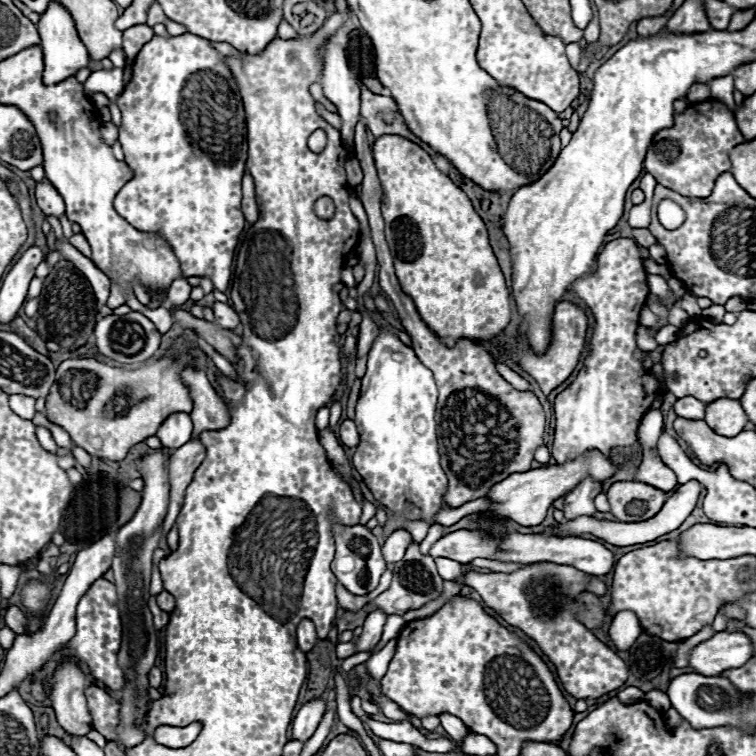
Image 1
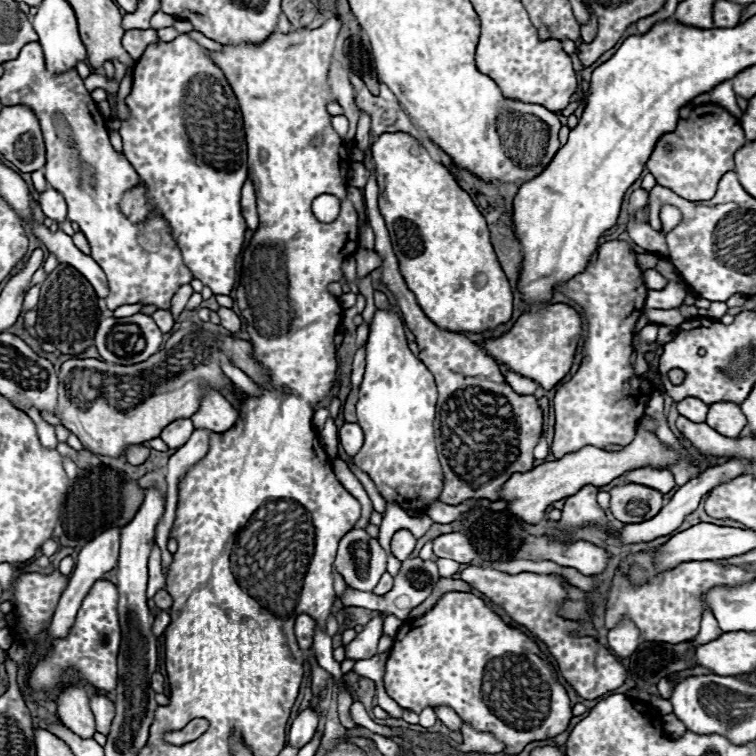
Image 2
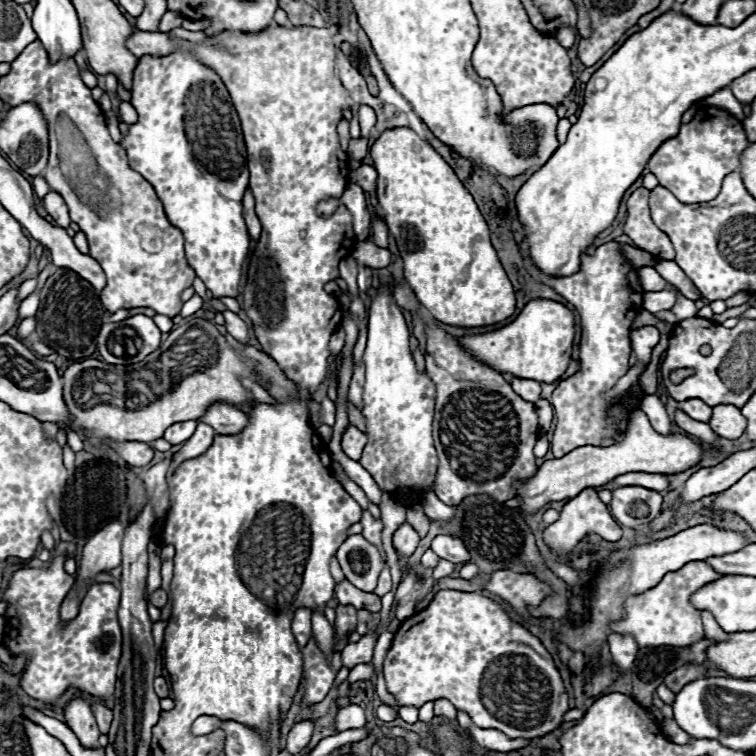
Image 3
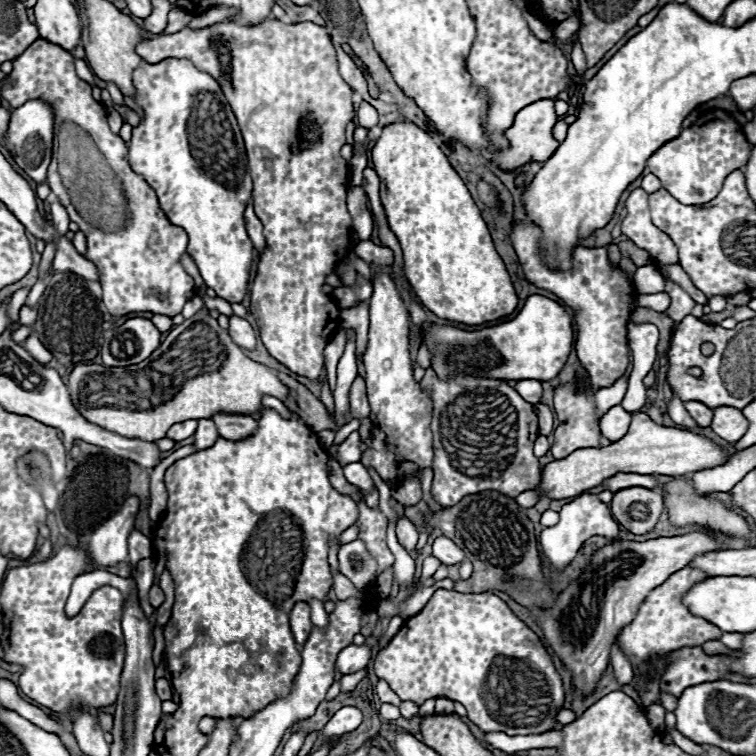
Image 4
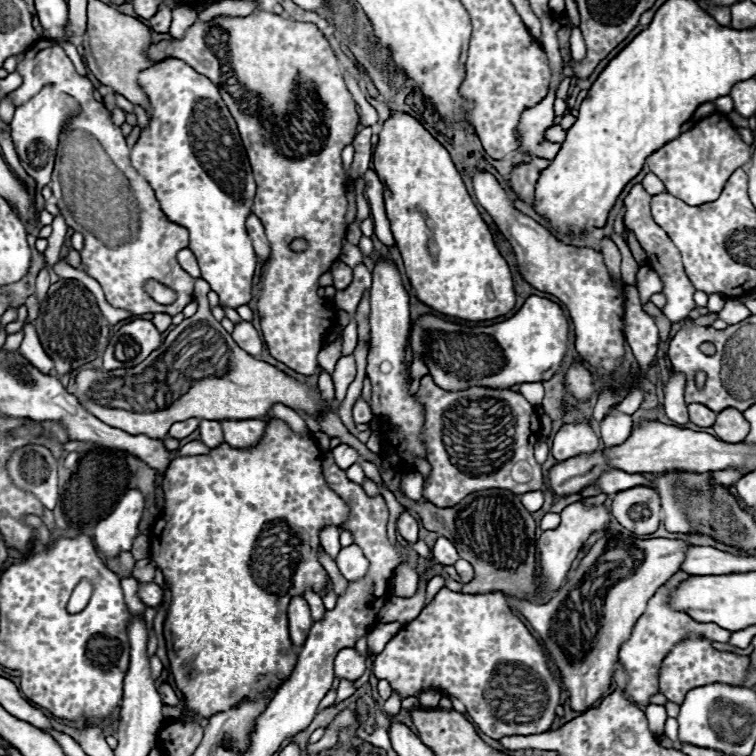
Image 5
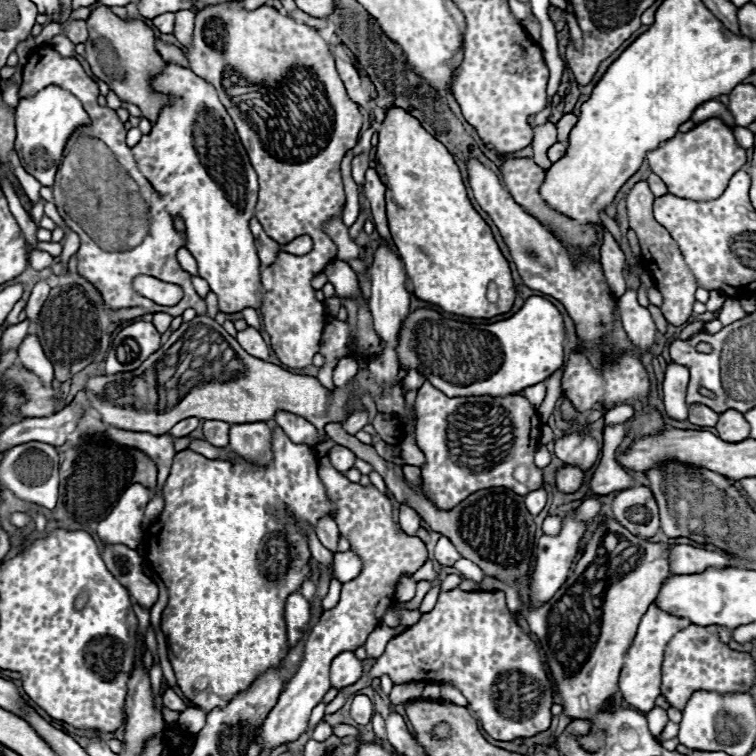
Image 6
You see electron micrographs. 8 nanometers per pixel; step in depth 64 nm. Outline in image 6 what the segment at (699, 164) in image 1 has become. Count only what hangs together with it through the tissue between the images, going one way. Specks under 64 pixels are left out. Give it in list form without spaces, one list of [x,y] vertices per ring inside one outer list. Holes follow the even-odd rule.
[[[708,118],[688,132],[678,132],[662,146],[646,156],[650,170],[662,178],[668,192],[686,200],[714,200],[718,198],[730,176],[746,164],[746,150],[736,142],[732,130],[718,118]]]

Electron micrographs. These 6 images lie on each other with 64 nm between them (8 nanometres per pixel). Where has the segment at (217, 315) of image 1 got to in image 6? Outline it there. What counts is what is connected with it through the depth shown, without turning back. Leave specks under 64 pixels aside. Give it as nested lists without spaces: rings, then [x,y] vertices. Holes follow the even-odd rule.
[[[246,326],[244,330],[240,330],[236,334],[236,340],[240,342],[242,348],[246,348],[246,352],[250,352],[252,356],[258,356],[260,360],[268,360],[270,356],[270,348],[266,346],[264,338],[260,336],[258,330],[254,330],[252,326]]]

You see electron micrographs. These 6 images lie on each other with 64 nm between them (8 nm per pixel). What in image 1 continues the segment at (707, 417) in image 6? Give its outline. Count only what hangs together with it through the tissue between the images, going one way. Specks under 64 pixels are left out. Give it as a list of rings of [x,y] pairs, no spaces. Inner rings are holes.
[[[686,396],[686,398],[678,398],[674,402],[674,412],[676,416],[682,416],[682,418],[688,418],[688,420],[702,420],[704,418],[704,408],[706,404],[692,398],[692,396]]]

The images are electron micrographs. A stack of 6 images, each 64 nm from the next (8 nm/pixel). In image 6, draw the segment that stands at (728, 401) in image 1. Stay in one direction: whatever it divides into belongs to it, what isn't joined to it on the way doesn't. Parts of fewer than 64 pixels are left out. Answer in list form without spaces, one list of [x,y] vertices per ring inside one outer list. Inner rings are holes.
[[[726,410],[720,414],[718,424],[714,426],[718,436],[726,442],[742,442],[750,436],[750,424],[746,424],[744,416],[736,410]]]

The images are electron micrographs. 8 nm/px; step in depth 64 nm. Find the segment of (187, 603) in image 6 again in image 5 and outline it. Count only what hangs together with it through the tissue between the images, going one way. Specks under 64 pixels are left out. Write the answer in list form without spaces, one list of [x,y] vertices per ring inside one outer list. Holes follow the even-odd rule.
[[[270,416],[266,420],[264,436],[252,448],[234,448],[226,442],[220,442],[216,448],[210,450],[210,454],[182,456],[172,460],[164,474],[164,496],[166,496],[164,510],[150,530],[150,558],[164,572],[164,578],[170,582],[172,588],[172,604],[164,622],[164,640],[168,648],[168,660],[174,682],[178,690],[184,694],[184,710],[198,712],[200,718],[210,718],[218,712],[234,708],[234,704],[240,704],[242,700],[274,696],[276,690],[290,678],[288,672],[294,670],[298,660],[288,634],[288,616],[286,616],[288,604],[294,596],[302,596],[306,590],[314,590],[318,594],[326,590],[330,578],[326,576],[326,570],[318,562],[318,548],[320,548],[318,534],[326,526],[342,528],[350,518],[350,506],[338,494],[334,494],[324,480],[322,450],[318,448],[316,440],[310,434],[296,434],[286,422]]]

